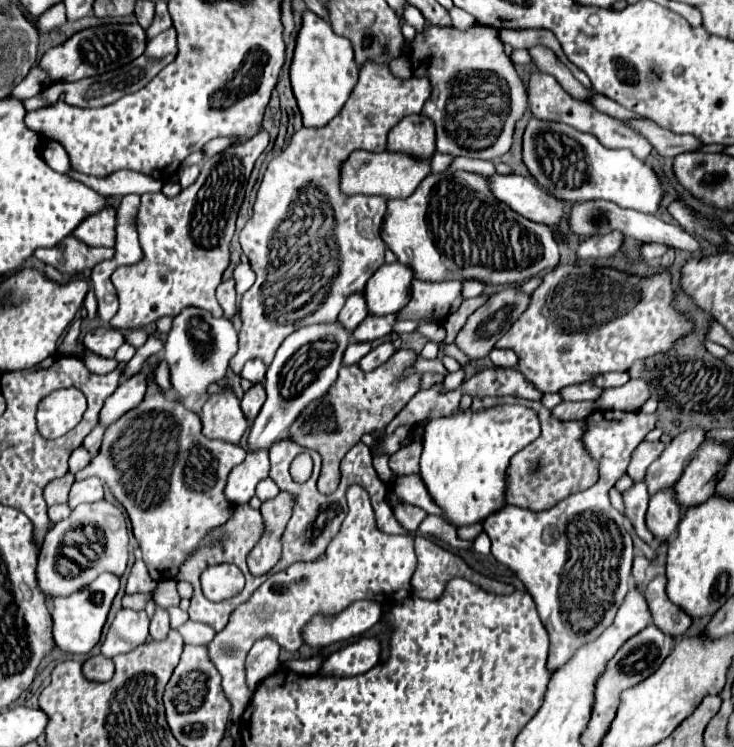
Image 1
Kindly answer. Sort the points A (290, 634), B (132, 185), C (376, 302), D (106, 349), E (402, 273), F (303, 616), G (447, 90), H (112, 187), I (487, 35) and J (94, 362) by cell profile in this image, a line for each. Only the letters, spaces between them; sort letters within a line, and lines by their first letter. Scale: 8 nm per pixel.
A F
B H
C E
D
G I
J

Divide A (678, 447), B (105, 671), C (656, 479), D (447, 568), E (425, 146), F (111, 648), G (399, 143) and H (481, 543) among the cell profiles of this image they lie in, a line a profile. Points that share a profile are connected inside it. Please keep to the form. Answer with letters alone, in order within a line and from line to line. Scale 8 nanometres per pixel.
A C
B
D
E G
F
H

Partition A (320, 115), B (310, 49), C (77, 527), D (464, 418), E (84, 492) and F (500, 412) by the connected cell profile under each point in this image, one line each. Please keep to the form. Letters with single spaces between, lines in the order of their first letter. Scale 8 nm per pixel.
A B
C
D F
E

